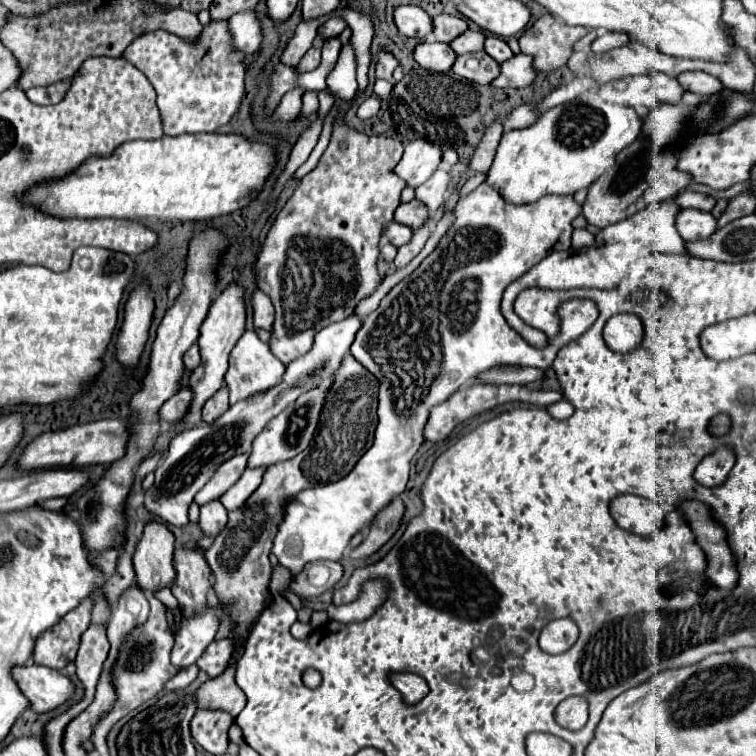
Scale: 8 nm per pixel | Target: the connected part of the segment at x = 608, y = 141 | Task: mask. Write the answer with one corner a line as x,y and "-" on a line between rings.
584,93
582,97
574,101
552,107
534,125
526,129
508,131
500,139
500,145
496,149
496,157
490,167
486,183
498,189
500,195
504,195
504,199
514,205
534,203
546,195
574,195
580,189
588,189
606,169
610,169
616,161
616,155
640,135
640,129
642,129
642,121
638,119
632,107
614,105
614,103
600,99
598,95

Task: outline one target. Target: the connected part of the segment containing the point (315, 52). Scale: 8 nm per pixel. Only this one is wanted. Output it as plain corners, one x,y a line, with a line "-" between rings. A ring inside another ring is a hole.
317,33
311,49
303,56
299,64
295,67
297,73
310,72
316,69
321,61
321,51
324,45
322,36

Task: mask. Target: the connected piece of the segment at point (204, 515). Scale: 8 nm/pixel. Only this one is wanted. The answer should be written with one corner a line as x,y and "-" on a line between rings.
210,501
200,507
200,529
206,537
216,537
228,523
228,511
220,501

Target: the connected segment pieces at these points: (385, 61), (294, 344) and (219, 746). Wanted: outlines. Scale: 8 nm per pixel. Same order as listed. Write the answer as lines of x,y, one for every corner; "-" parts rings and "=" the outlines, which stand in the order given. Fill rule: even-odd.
380,49
380,53
378,53
378,63
376,63
376,77
380,77
380,79
388,79
392,85
396,83
394,79
392,79
392,71
394,71
394,67
398,65
398,61
396,61
396,57
388,51
388,49
=
332,95
332,99
332,107
338,107
338,115
332,121
330,143
316,169
302,177
294,195
278,213
256,261
258,287
272,299
276,307
270,349
284,365
310,351
314,335
320,329
352,315
354,307
342,305
358,305
378,287
380,277
376,271
376,261
380,255
378,241
382,235
382,225
392,221
392,215
400,205
400,193
406,187
406,183
402,183
402,179
394,173
394,167
398,165
404,151
402,143
398,143
398,139
394,137
358,133
344,121
348,101
336,95
=
196,711
190,721
190,733
204,751
224,755
228,749
228,727
232,723
234,717
224,711

